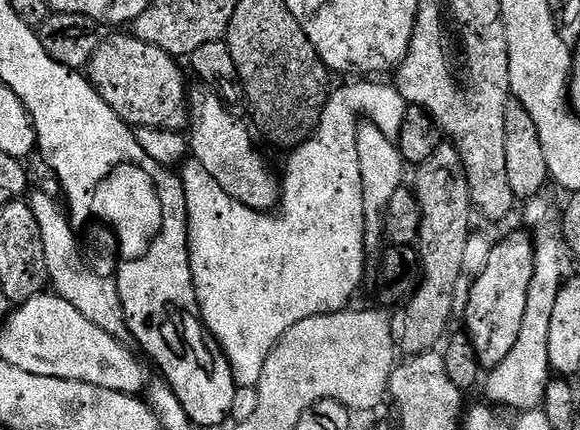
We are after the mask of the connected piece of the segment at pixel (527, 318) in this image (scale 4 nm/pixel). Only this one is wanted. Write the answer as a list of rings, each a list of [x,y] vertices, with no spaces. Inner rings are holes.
[[[541,193],[524,203],[526,223],[531,227],[529,230],[534,241],[534,272],[532,283],[528,285],[528,305],[524,308],[524,325],[520,325],[520,337],[516,337],[512,353],[508,353],[508,357],[504,357],[500,365],[489,368],[487,375],[490,376],[486,375],[484,379],[486,395],[491,399],[487,400],[499,408],[511,407],[514,413],[541,408],[546,397],[546,387],[552,381],[548,361],[548,329],[552,329],[552,309],[564,282],[562,263],[558,260],[564,255],[564,244],[559,208],[554,208],[545,197]]]

